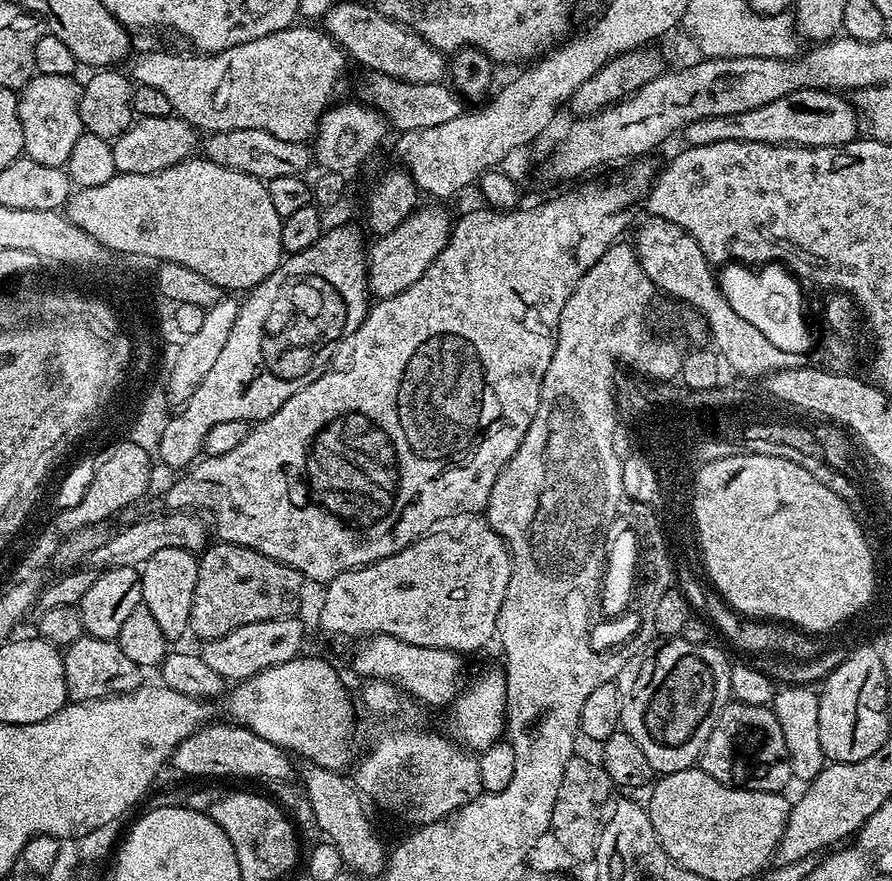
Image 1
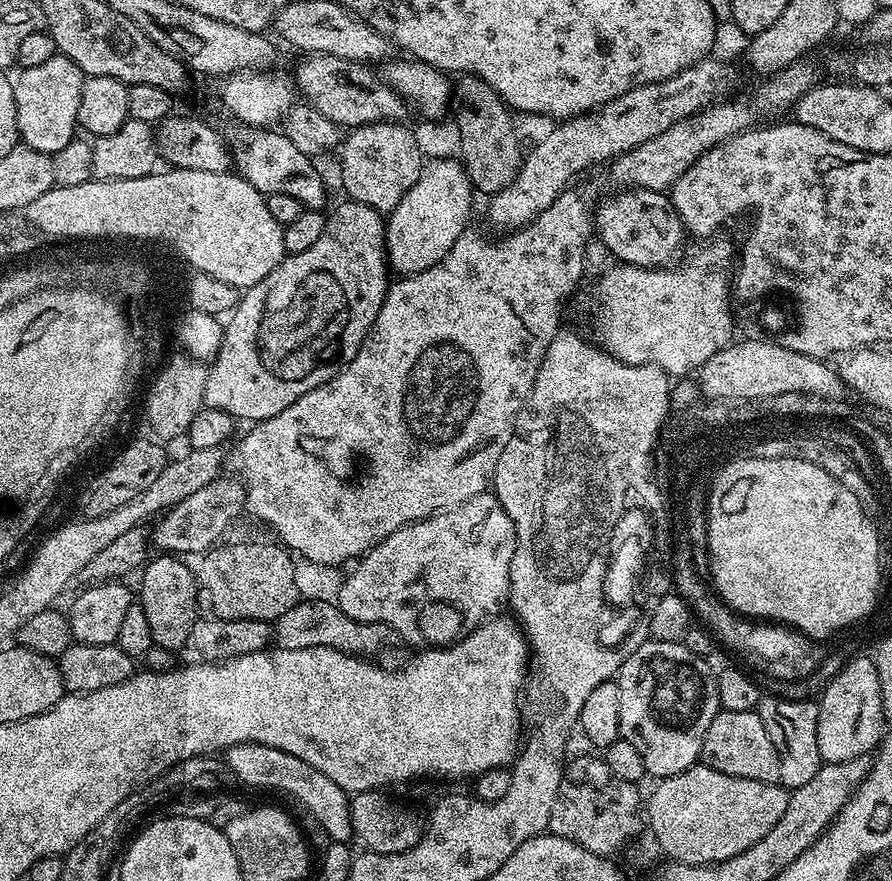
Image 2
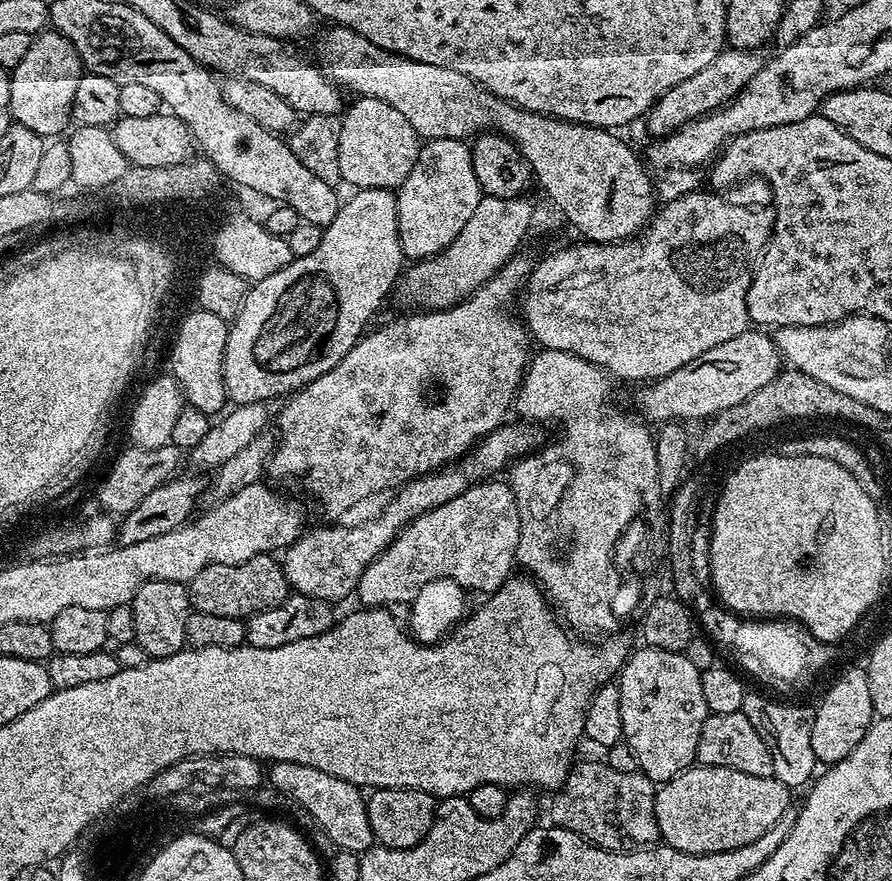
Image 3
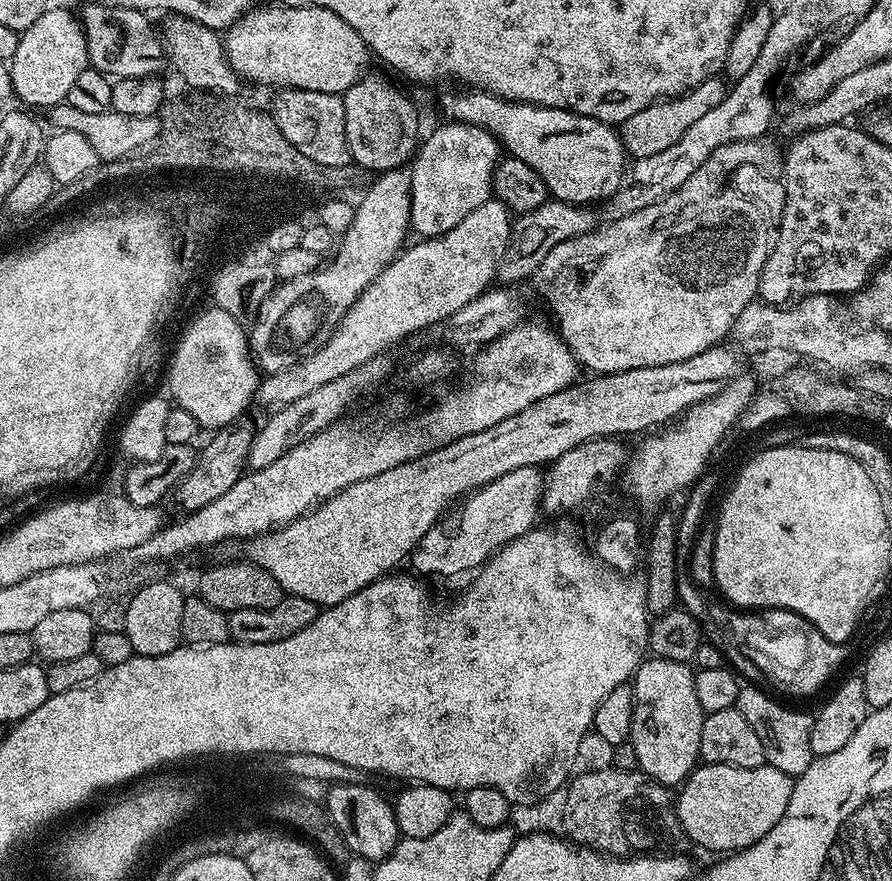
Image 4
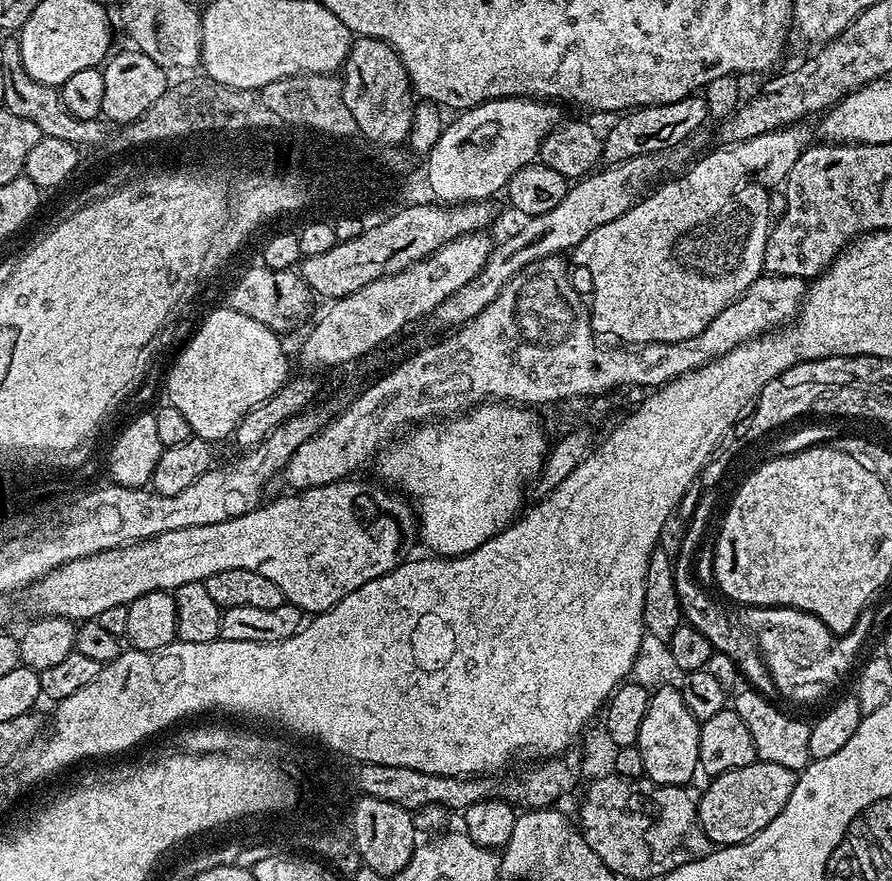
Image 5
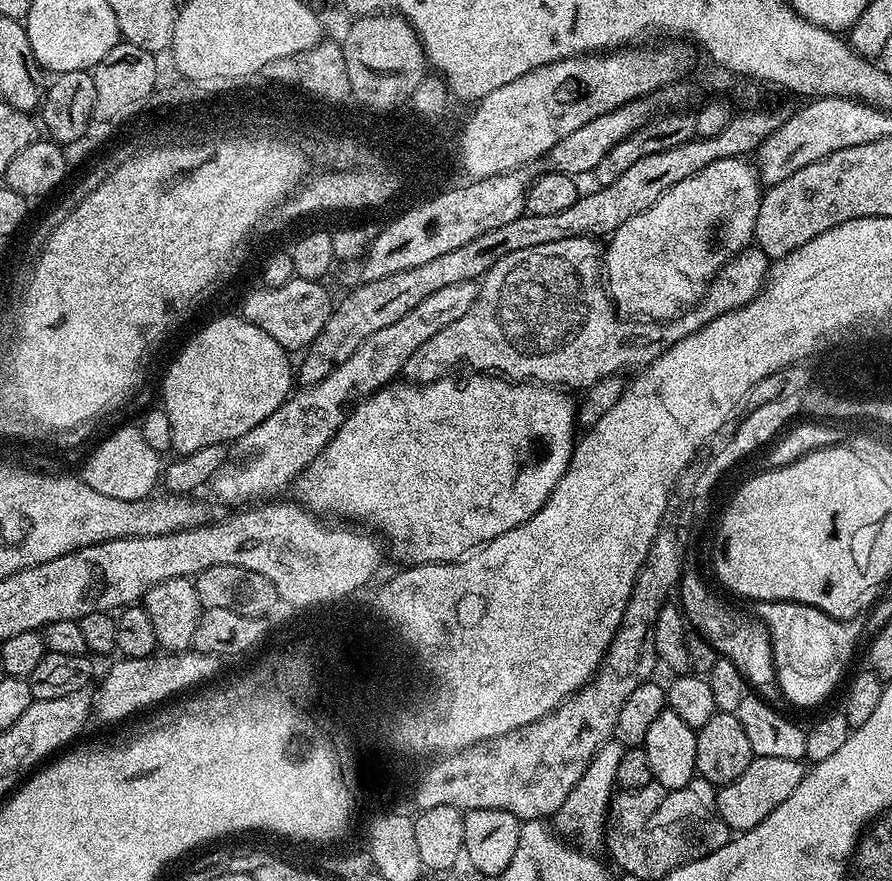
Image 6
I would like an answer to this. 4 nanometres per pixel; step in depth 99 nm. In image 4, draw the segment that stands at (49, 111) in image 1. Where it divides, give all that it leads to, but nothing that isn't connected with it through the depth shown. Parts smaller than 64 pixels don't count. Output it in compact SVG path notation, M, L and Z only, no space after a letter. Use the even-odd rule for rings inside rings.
M49 7L42 14L42 18L34 22L34 26L20 33L18 50L14 50L10 61L15 99L29 104L24 105L29 109L51 110L67 101L70 86L74 86L78 74L82 74L82 70L87 67L89 67L88 47L77 13L75 16L64 8Z

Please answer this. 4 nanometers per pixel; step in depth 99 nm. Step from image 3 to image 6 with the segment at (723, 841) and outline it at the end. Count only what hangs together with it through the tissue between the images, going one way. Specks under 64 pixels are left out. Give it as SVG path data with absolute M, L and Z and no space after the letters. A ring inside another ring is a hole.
M757 756L738 778L734 778L734 782L723 785L715 793L716 812L733 833L748 832L758 826L758 822L774 814L774 810L778 810L794 790L798 790L805 771L805 765L799 760Z

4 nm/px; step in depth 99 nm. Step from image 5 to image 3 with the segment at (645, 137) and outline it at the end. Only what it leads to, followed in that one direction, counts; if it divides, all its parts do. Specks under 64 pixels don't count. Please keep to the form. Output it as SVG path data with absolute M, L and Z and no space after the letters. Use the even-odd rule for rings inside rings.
M727 47L718 54L718 58L714 58L714 62L710 62L710 66L698 70L694 78L686 78L686 82L678 82L678 86L666 90L666 94L662 94L646 113L649 137L659 138L674 134L679 128L686 126L686 122L717 112L730 103L744 89L746 82L750 82L750 78L754 78L754 74L762 70L766 63L766 56L763 54L760 50L736 51Z

